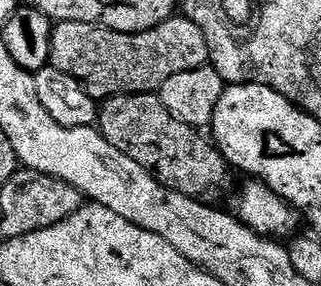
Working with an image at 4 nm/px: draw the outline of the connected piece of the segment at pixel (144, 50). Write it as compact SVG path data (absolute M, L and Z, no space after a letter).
M176 17L157 25L148 31L137 33L121 33L113 29L98 27L92 23L60 23L53 29L51 37L50 66L61 69L61 73L69 73L96 101L111 99L115 95L145 95L158 92L169 77L176 73L185 73L189 69L201 69L208 66L211 50L205 41L205 33L199 26L186 17Z

